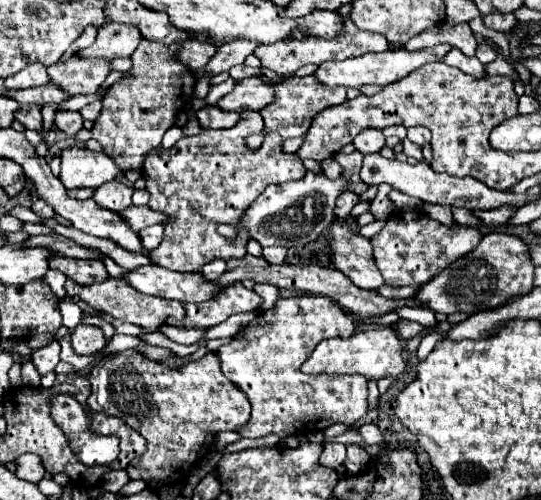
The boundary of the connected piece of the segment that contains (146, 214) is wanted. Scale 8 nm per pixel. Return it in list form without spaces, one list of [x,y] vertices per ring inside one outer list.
[[[131,206],[121,214],[135,232],[153,226],[153,224],[167,224],[171,222],[171,218],[167,218],[165,214],[161,214],[159,210],[151,210],[149,206]]]

